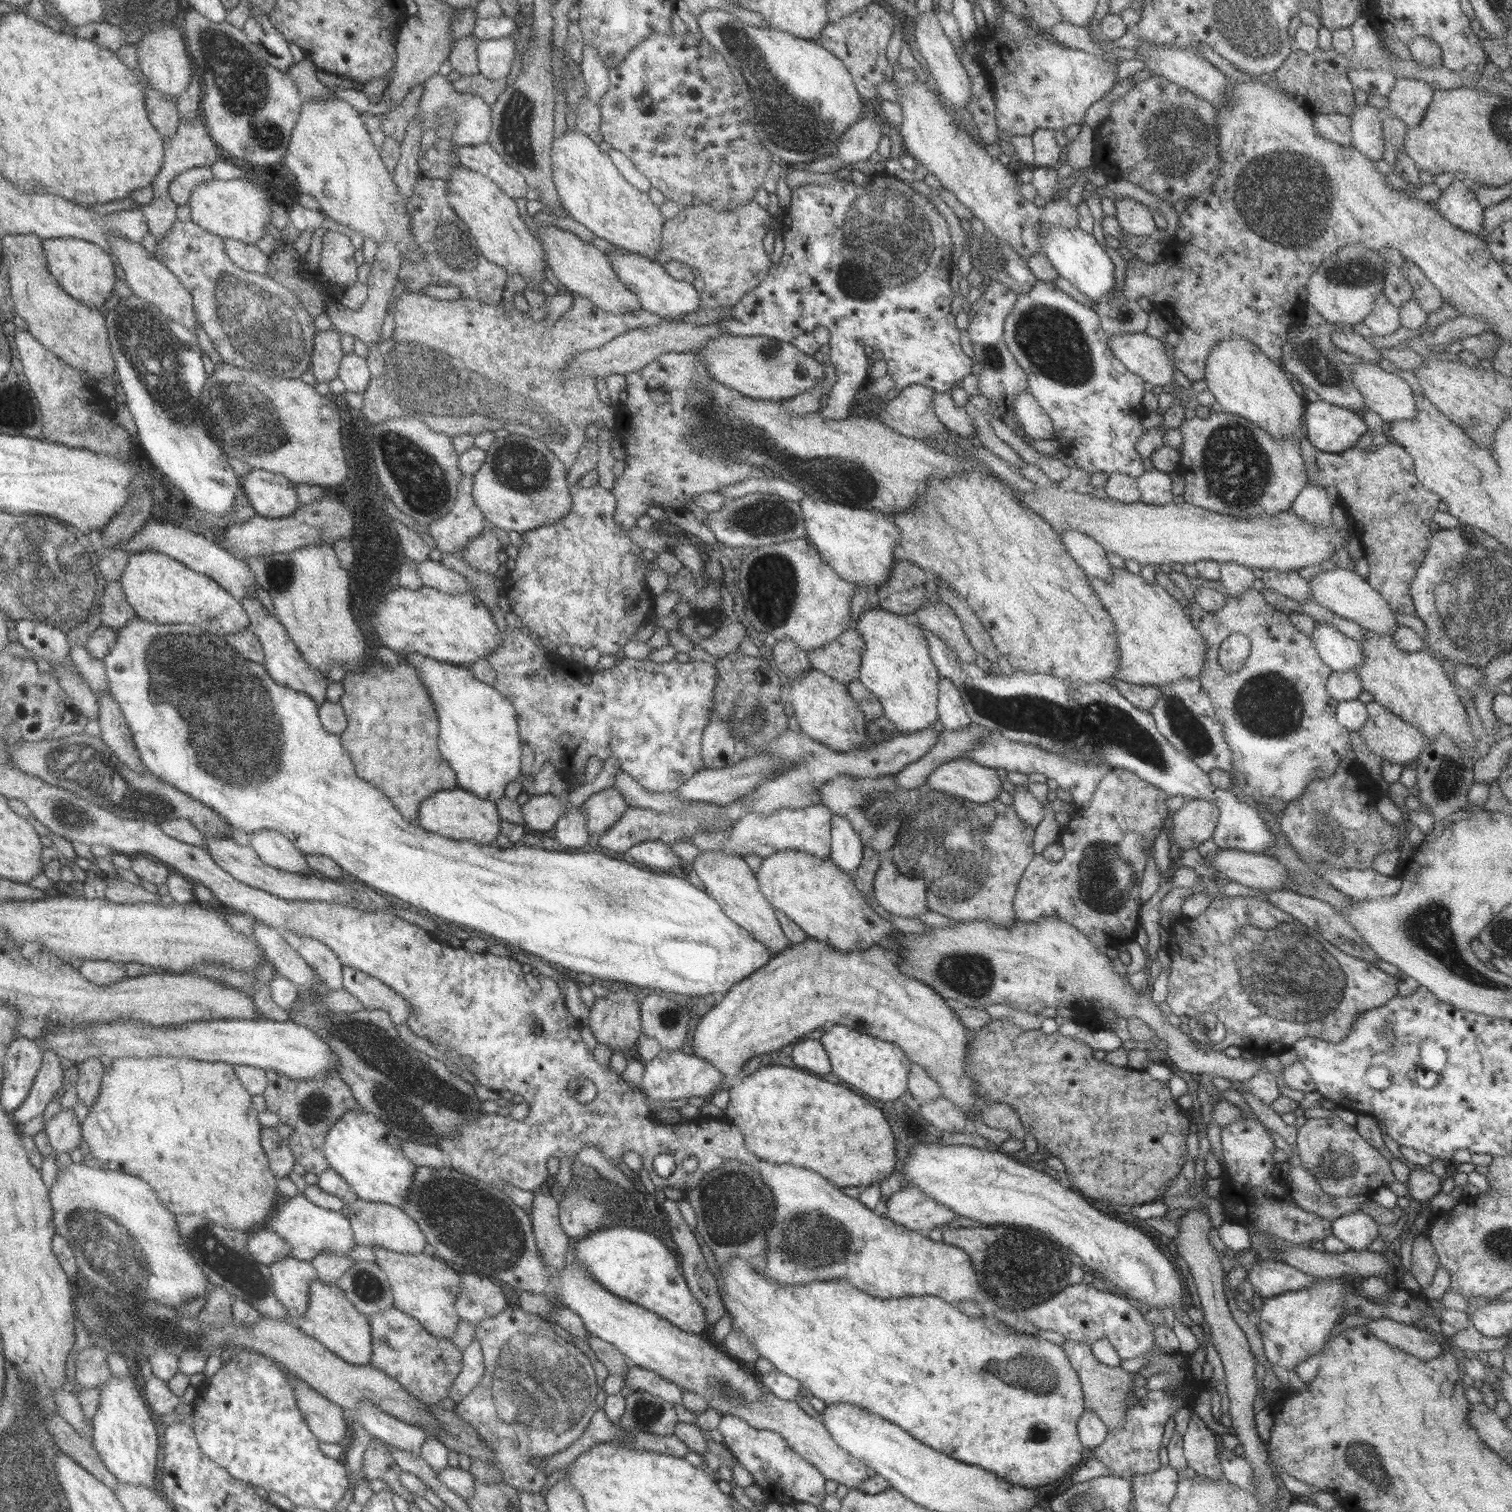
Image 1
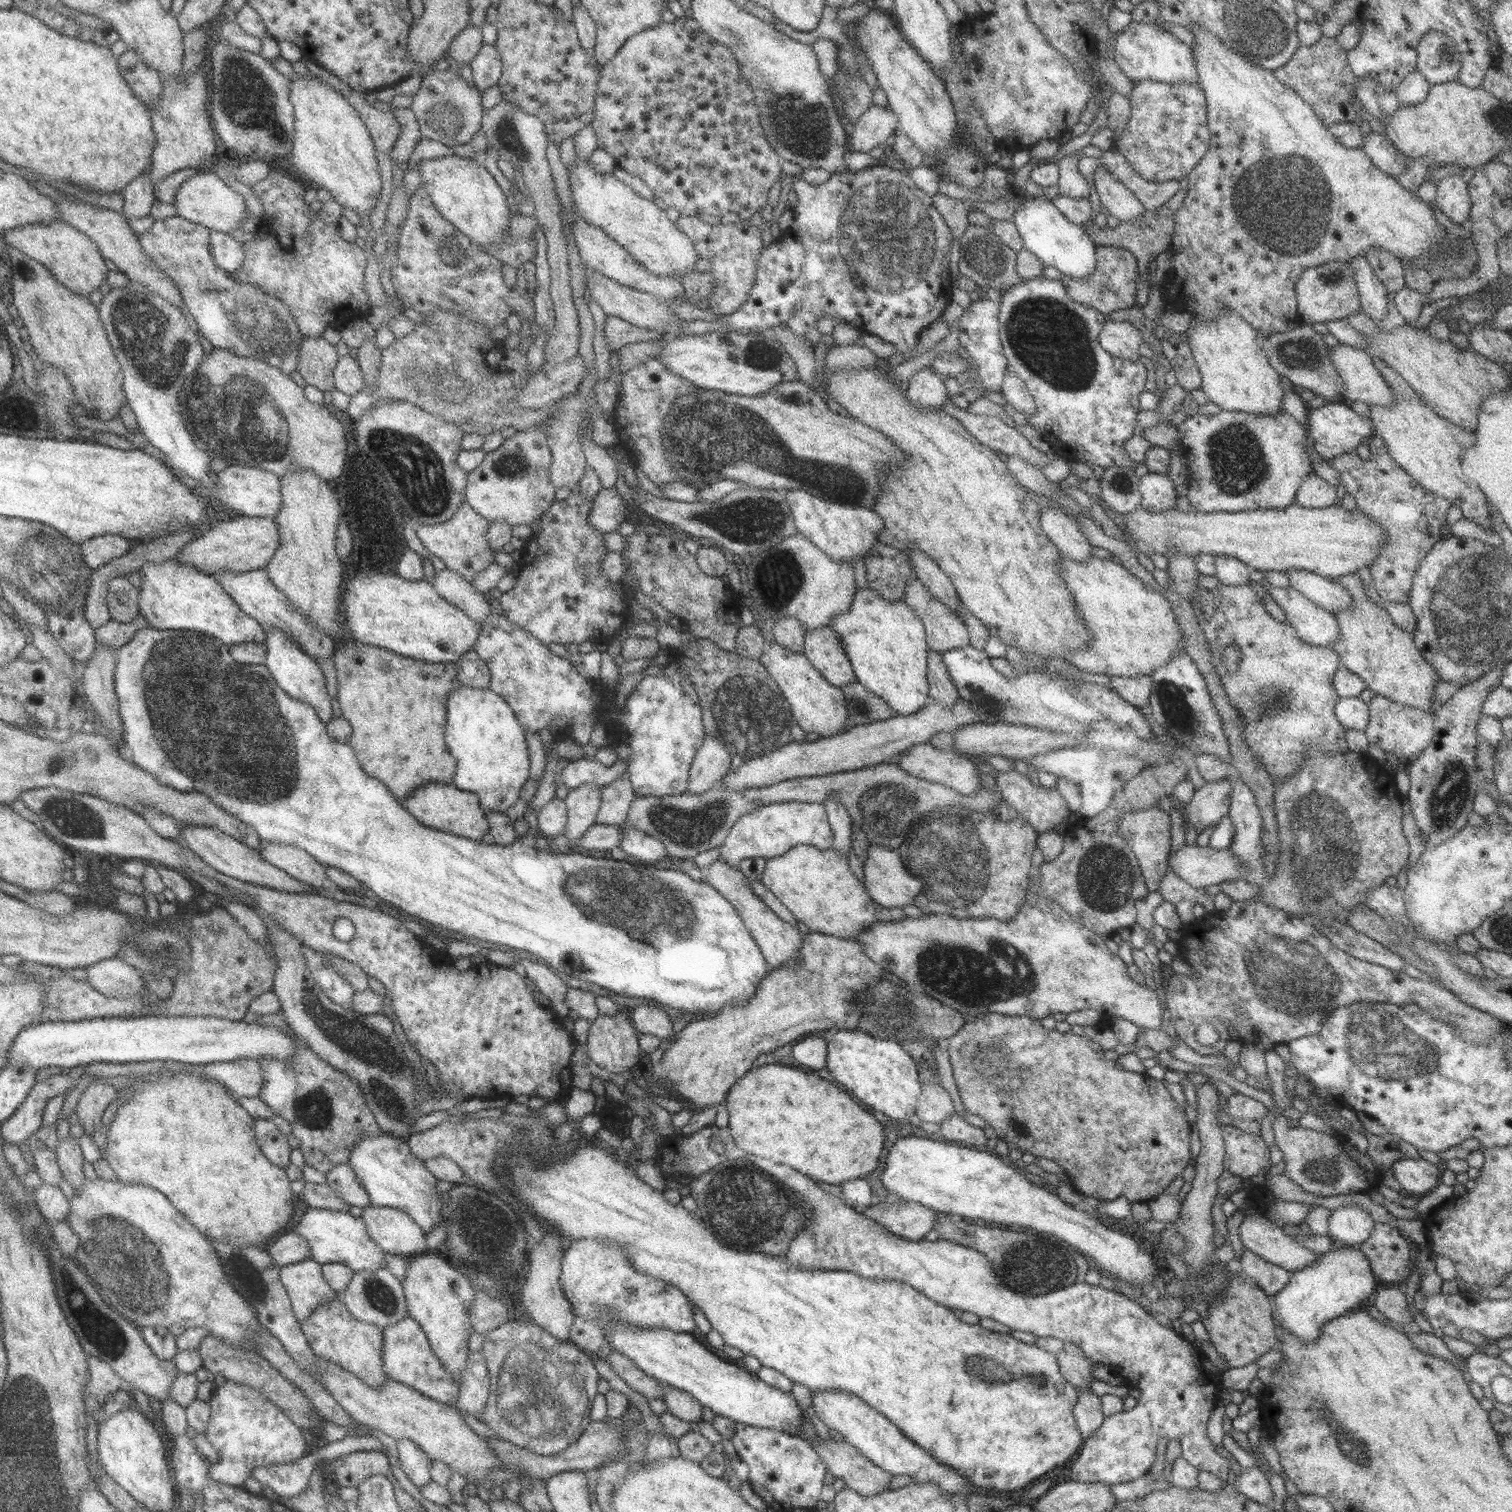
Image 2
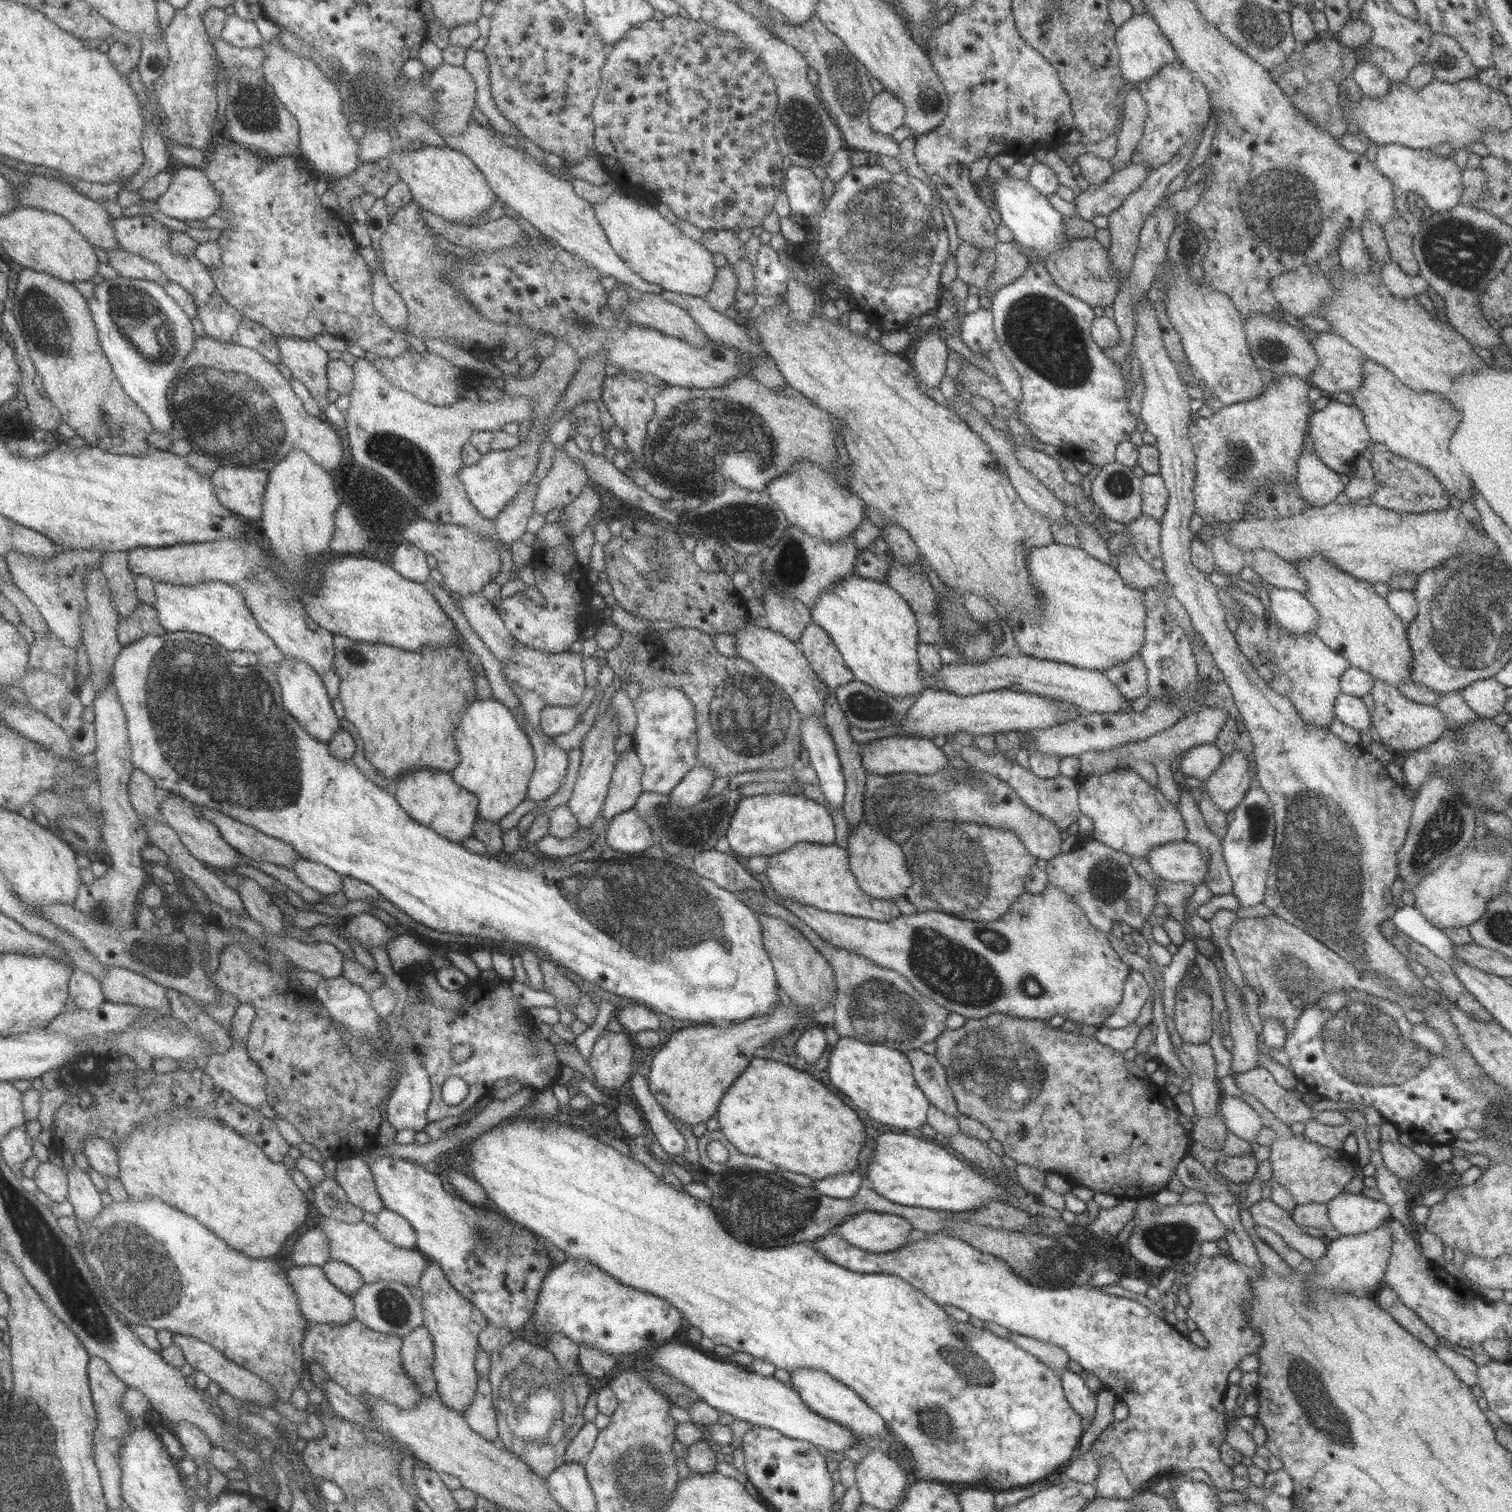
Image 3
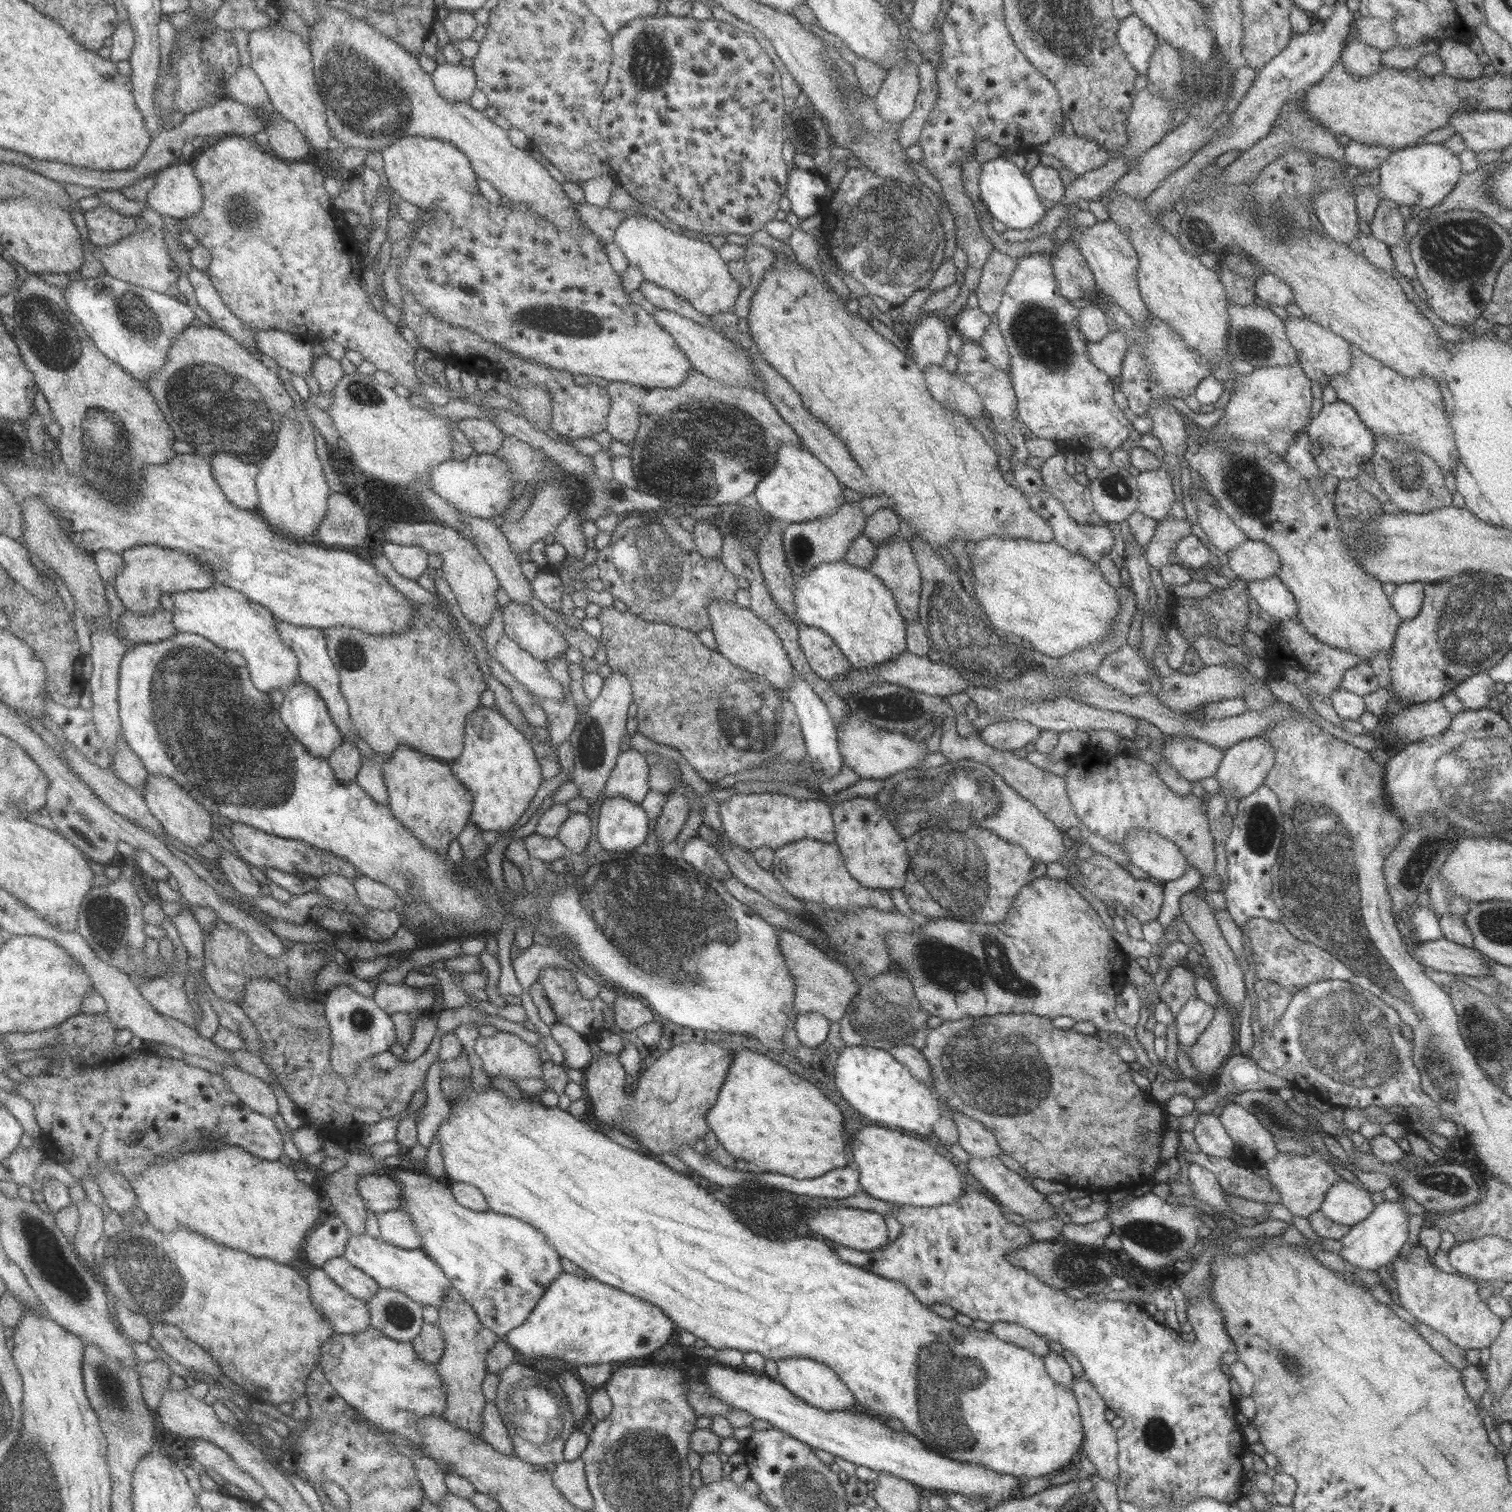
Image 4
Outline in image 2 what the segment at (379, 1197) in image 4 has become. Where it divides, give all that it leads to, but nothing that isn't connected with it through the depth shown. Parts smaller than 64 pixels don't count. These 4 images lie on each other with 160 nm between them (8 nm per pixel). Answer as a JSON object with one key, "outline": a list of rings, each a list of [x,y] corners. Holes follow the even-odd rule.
{"outline":[[[348,1161],[337,1164],[325,1175],[327,1178],[326,1184],[333,1191],[336,1191],[342,1200],[361,1209],[371,1206],[366,1189],[355,1175],[354,1169]]]}

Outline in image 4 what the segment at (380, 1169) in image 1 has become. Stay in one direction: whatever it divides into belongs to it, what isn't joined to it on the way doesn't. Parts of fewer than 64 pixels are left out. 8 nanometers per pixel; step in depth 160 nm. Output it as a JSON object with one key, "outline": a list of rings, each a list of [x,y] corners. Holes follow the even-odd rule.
{"outline":[[[400,1166],[396,1172],[386,1173],[393,1174],[393,1179],[402,1189],[400,1210],[410,1216],[418,1229],[418,1236],[422,1238],[422,1250],[442,1268],[452,1287],[472,1305],[480,1322],[499,1338],[505,1338],[513,1328],[524,1324],[548,1286],[564,1273],[560,1264],[561,1257],[546,1240],[546,1236],[520,1219],[497,1214],[491,1209],[473,1212],[465,1208],[456,1202],[450,1185],[442,1184],[410,1167],[406,1166],[405,1169],[404,1166],[403,1169]]]}

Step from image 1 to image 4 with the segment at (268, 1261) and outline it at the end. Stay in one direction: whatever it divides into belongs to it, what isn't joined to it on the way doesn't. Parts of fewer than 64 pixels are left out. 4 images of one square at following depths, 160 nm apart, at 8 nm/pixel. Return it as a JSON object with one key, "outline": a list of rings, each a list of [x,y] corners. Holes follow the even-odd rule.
{"outline":[[[328,1212],[328,1219],[322,1226],[310,1232],[302,1251],[306,1253],[306,1262],[321,1268],[326,1260],[342,1257],[346,1251],[350,1232],[342,1218]]]}

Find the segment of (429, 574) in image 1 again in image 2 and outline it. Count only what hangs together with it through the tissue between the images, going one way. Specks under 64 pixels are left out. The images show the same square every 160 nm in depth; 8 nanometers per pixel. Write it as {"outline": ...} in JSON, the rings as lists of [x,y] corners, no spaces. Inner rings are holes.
{"outline":[[[446,568],[435,573],[430,583],[444,600],[461,608],[480,627],[494,611],[484,594],[453,570]]]}

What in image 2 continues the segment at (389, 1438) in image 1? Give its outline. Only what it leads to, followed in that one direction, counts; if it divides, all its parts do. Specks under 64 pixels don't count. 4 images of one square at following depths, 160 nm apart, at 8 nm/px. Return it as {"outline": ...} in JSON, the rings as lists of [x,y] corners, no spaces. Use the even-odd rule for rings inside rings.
{"outline":[[[399,1438],[396,1441],[400,1468],[418,1489],[428,1485],[432,1481],[430,1457],[409,1438]]]}

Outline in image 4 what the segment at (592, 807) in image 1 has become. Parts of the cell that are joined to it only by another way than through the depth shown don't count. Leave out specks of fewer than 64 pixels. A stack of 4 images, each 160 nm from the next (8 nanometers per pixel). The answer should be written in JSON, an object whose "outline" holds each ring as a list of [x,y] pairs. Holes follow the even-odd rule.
{"outline":[[[633,749],[621,752],[606,782],[606,799],[626,798],[630,802],[642,803],[651,790],[648,784],[650,771],[644,753],[640,754]]]}

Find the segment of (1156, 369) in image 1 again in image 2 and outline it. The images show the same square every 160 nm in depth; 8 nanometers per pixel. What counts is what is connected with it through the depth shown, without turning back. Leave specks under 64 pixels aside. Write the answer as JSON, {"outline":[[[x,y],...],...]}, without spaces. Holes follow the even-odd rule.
{"outline":[[[1108,318],[1099,334],[1101,347],[1118,358],[1140,361],[1138,354],[1142,344],[1141,331],[1135,328],[1131,322],[1115,322]]]}

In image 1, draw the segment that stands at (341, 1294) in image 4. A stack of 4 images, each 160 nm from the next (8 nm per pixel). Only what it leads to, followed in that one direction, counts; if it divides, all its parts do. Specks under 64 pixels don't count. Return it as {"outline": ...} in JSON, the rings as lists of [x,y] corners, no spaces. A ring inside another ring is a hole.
{"outline":[[[288,1256],[267,1266],[275,1295],[286,1307],[291,1319],[302,1316],[309,1307],[310,1285],[318,1281],[318,1274],[310,1261]]]}

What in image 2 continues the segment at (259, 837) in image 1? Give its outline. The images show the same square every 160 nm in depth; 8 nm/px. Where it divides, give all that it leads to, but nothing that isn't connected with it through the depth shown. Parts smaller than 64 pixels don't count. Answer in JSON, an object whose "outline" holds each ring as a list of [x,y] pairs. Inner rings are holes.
{"outline":[[[263,839],[261,843],[262,846],[258,852],[266,862],[296,880],[322,889],[322,884],[327,878],[326,870],[303,848],[293,844],[276,844]]]}

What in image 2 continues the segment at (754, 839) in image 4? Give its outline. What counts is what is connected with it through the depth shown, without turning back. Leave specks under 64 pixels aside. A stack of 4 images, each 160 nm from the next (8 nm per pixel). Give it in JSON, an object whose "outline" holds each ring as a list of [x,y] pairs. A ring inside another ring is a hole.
{"outline":[[[784,802],[767,804],[743,814],[731,828],[725,843],[720,846],[719,859],[730,867],[738,867],[742,860],[782,856],[796,845],[810,845],[819,850],[832,849],[834,833],[822,803]]]}

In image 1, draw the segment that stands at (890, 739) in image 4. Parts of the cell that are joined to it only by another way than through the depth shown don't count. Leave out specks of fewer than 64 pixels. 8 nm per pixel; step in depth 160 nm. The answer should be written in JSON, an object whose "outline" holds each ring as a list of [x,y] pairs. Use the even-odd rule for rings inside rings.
{"outline":[[[955,759],[935,768],[928,775],[926,784],[932,791],[984,804],[998,800],[1003,790],[1002,779],[996,769],[972,760]]]}

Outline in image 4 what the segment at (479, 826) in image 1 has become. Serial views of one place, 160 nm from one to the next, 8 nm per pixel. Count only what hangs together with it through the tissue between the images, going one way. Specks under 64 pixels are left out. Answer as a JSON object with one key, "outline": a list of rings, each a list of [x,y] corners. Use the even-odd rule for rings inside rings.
{"outline":[[[406,746],[396,748],[394,754],[385,760],[382,771],[394,818],[422,844],[446,857],[450,842],[457,839],[470,818],[474,798],[468,788],[454,776],[448,763]]]}

